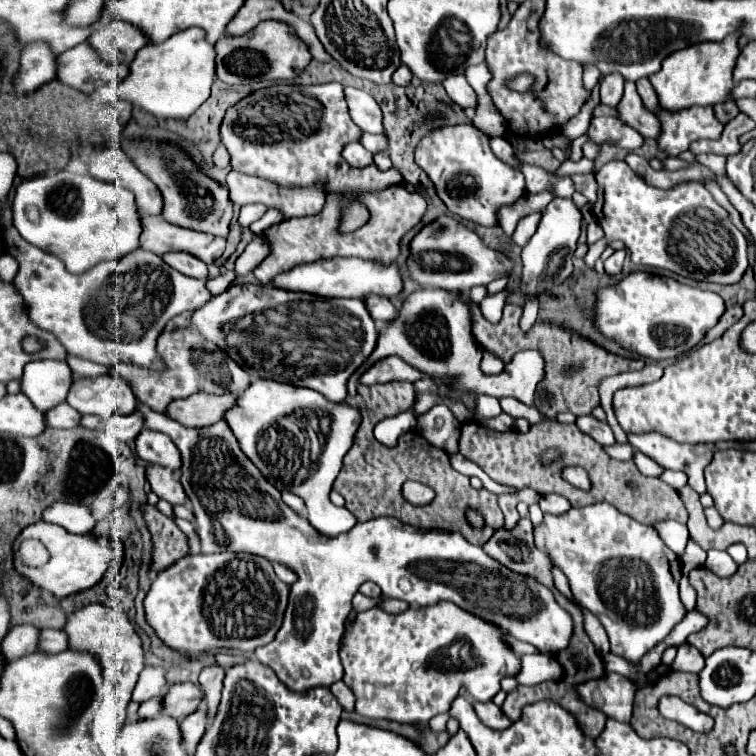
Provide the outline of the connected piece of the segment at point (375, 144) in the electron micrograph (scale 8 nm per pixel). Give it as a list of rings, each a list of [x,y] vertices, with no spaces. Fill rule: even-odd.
[[[380,132],[380,134],[366,134],[362,136],[362,146],[372,152],[372,154],[388,154],[388,134],[386,132]]]

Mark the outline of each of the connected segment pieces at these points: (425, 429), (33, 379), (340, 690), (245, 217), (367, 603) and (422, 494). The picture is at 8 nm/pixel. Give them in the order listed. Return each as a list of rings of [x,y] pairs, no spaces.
[[[444,404],[432,406],[428,412],[417,417],[416,430],[427,442],[442,448],[446,454],[458,454],[460,423]]]
[[[40,360],[24,366],[24,376],[20,380],[22,394],[30,398],[36,410],[48,412],[66,400],[68,388],[72,384],[72,374],[66,362]]]
[[[342,680],[334,682],[334,686],[330,686],[330,690],[336,696],[336,700],[338,700],[338,704],[342,706],[344,712],[352,712],[354,710],[354,694]]]
[[[248,204],[248,206],[242,206],[240,210],[240,218],[238,218],[238,224],[240,226],[250,226],[254,220],[258,220],[260,216],[264,216],[268,208],[264,204]]]
[[[358,592],[358,594],[354,596],[354,600],[352,600],[352,606],[354,606],[356,612],[362,612],[362,610],[370,610],[370,608],[380,606],[384,600],[386,600],[384,594],[376,596],[376,598],[370,598],[370,596],[364,596],[362,592]]]
[[[406,482],[402,486],[402,494],[408,502],[412,502],[416,506],[426,506],[432,502],[432,488],[424,486],[420,482]]]

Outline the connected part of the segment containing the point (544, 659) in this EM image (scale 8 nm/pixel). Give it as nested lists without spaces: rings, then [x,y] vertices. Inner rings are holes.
[[[546,654],[524,655],[521,669],[515,679],[521,685],[536,685],[543,681],[558,679],[563,669],[555,658]]]

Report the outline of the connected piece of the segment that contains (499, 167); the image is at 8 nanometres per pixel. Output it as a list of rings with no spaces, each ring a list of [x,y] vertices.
[[[472,124],[442,126],[428,134],[416,148],[416,164],[430,176],[452,214],[482,226],[498,226],[498,210],[518,202],[526,192],[522,172],[502,162],[490,150],[488,136]]]

